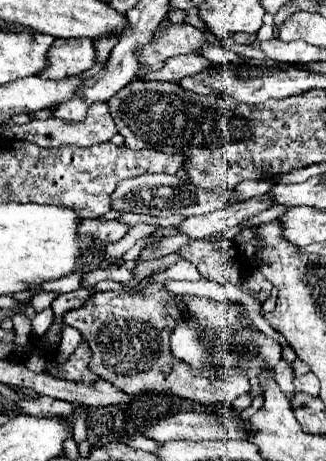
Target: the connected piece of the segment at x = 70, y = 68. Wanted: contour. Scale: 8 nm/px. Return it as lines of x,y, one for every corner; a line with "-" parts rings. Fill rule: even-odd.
55,38
53,48
49,48
49,68
41,72
45,80
61,80
67,76
77,76
95,64
95,48
89,38

